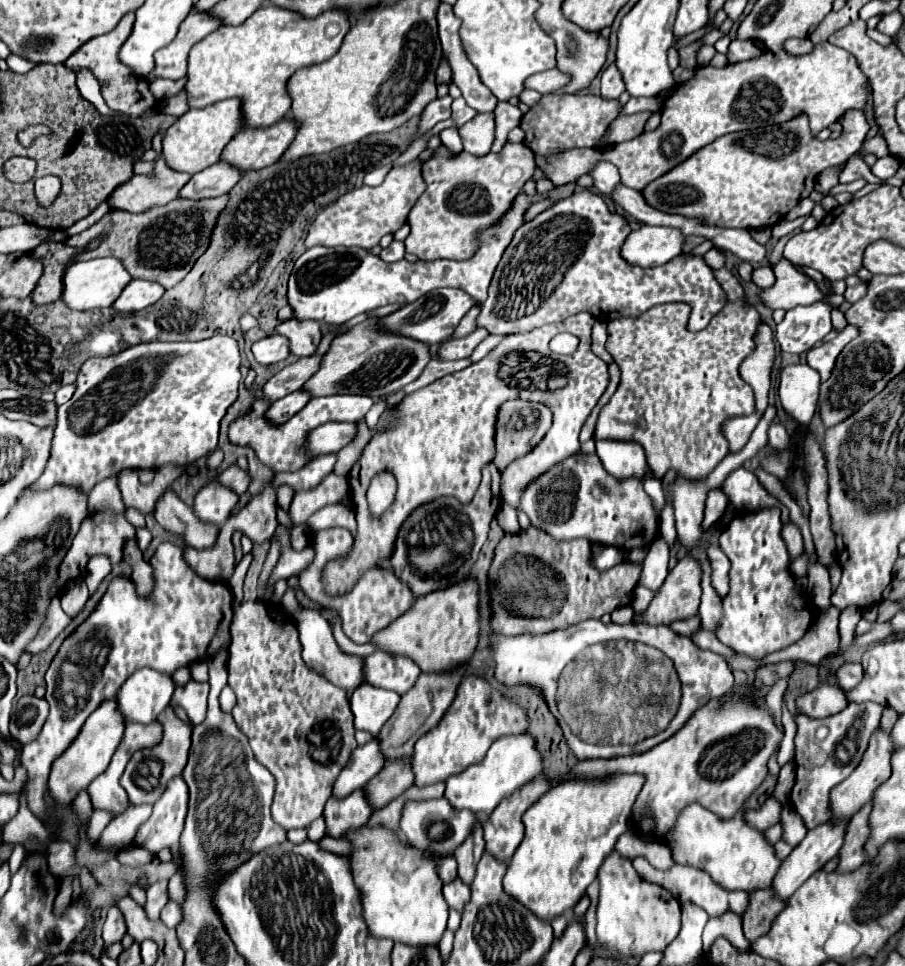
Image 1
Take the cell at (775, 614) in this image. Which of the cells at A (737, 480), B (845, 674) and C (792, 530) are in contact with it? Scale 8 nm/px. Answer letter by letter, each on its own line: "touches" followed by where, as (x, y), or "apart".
A: touches (757, 509)
B: apart
C: touches (785, 544)

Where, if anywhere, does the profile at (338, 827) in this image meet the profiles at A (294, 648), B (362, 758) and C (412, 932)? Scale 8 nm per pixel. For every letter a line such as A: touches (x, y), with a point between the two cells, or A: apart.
A: touches (324, 806)
B: touches (347, 795)
C: touches (354, 830)

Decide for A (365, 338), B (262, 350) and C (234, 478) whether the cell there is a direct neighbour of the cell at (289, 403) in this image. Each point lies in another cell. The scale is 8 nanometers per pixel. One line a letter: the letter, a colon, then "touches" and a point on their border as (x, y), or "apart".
A: touches (307, 392)
B: apart
C: apart

